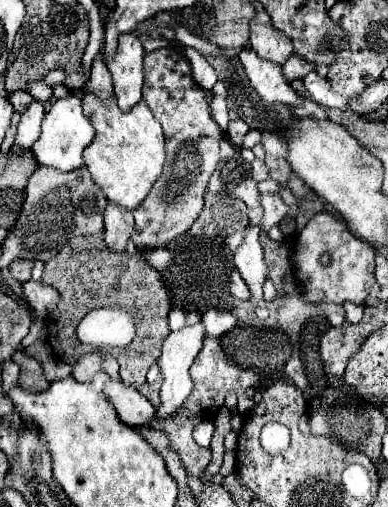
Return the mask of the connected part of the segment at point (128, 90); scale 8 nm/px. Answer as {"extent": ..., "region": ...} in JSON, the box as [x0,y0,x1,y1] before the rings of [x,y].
{"extent":[104,34,144,112],"region":[[[122,34],[118,42],[118,52],[110,60],[104,60],[112,80],[114,94],[118,100],[118,108],[122,112],[130,112],[142,100],[142,60],[144,48],[134,34]]]}

